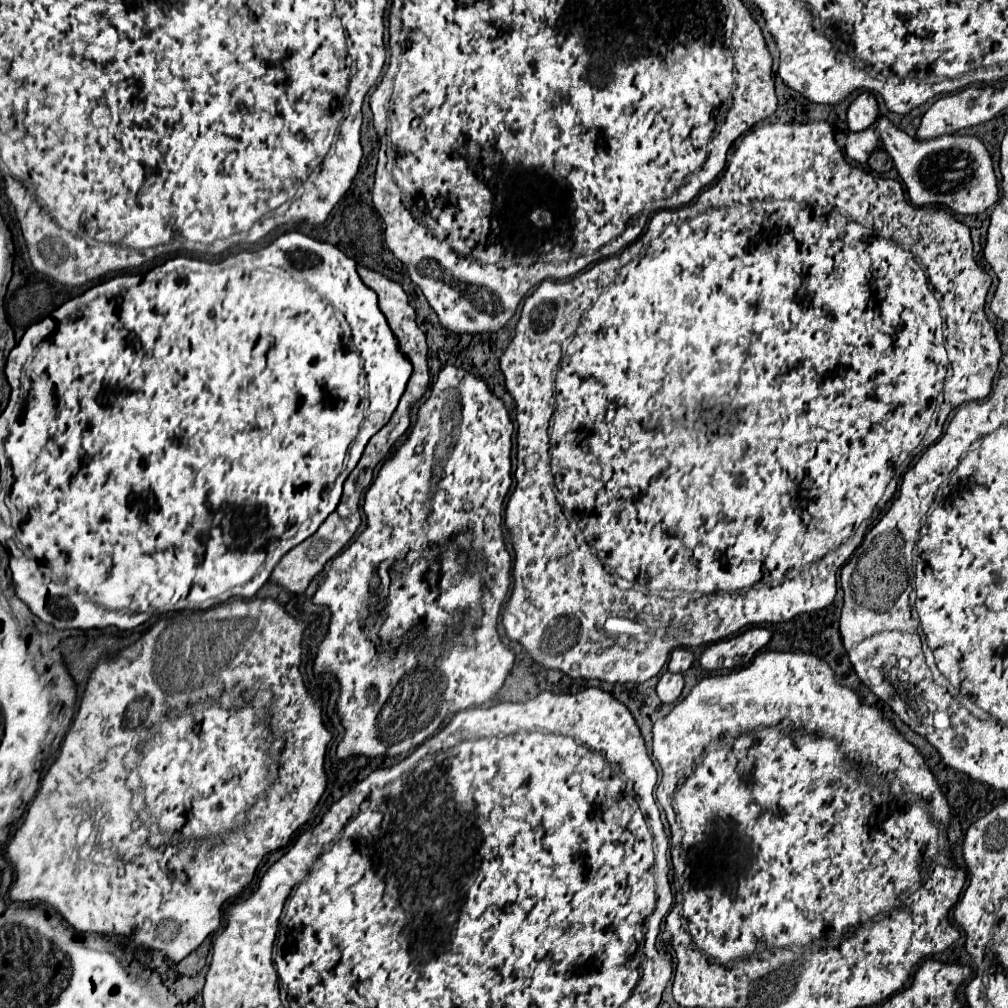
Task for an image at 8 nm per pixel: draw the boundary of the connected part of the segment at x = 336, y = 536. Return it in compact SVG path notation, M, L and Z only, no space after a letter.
M344 494L336 512L332 512L332 516L328 516L328 520L318 528L316 536L304 540L304 544L298 544L292 552L288 552L288 556L284 556L284 560L280 560L280 564L274 568L274 572L270 576L270 582L278 584L290 592L302 594L308 588L310 580L324 568L324 564L328 560L332 560L352 540L360 522L362 522L362 518L360 518L360 494Z

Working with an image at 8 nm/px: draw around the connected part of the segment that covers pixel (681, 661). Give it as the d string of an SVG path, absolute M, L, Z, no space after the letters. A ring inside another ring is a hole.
M676 648L670 656L670 662L668 662L668 670L670 672L686 672L694 662L694 656L688 648Z

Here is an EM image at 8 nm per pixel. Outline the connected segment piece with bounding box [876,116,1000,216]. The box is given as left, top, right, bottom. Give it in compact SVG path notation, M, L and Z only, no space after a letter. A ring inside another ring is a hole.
M884 116L878 118L876 132L880 132L886 152L894 160L894 166L906 184L912 204L940 206L952 210L954 214L970 216L970 214L982 214L998 202L1000 188L994 174L992 156L982 144L982 140L978 140L976 136L950 134L950 136L940 136L936 140L918 142L906 132L898 130ZM930 156L932 156L932 164L924 164L930 160Z

